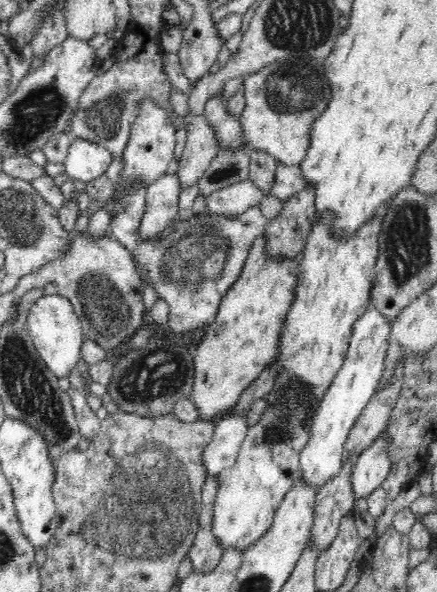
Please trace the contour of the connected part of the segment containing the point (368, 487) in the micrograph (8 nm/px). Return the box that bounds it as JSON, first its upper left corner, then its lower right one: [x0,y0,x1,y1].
[351,431,391,499]

